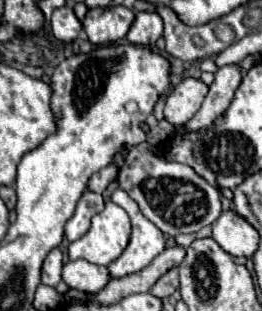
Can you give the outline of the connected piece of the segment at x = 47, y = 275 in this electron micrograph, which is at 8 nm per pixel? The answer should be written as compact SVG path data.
M59 248L51 250L43 262L41 268L41 282L45 286L57 286L61 282L61 270L63 270L63 254Z

